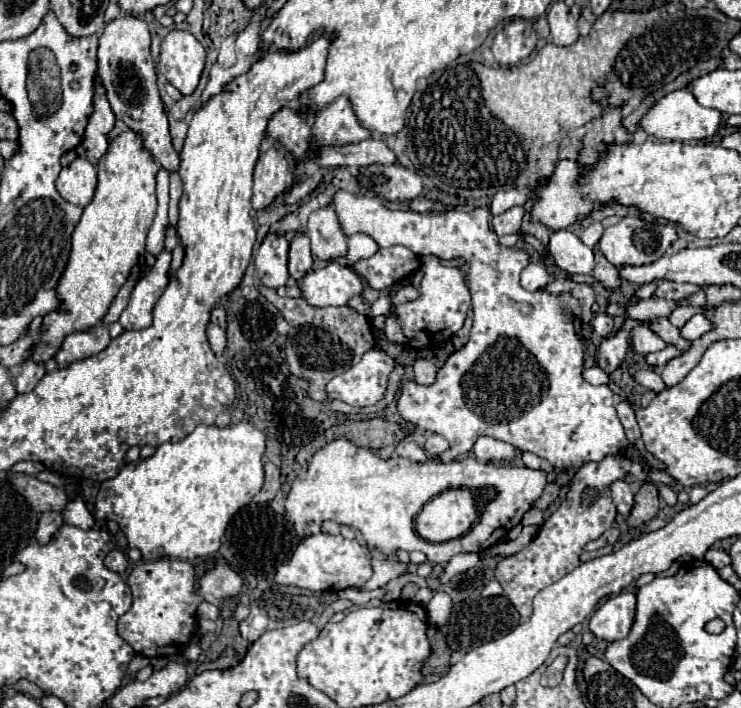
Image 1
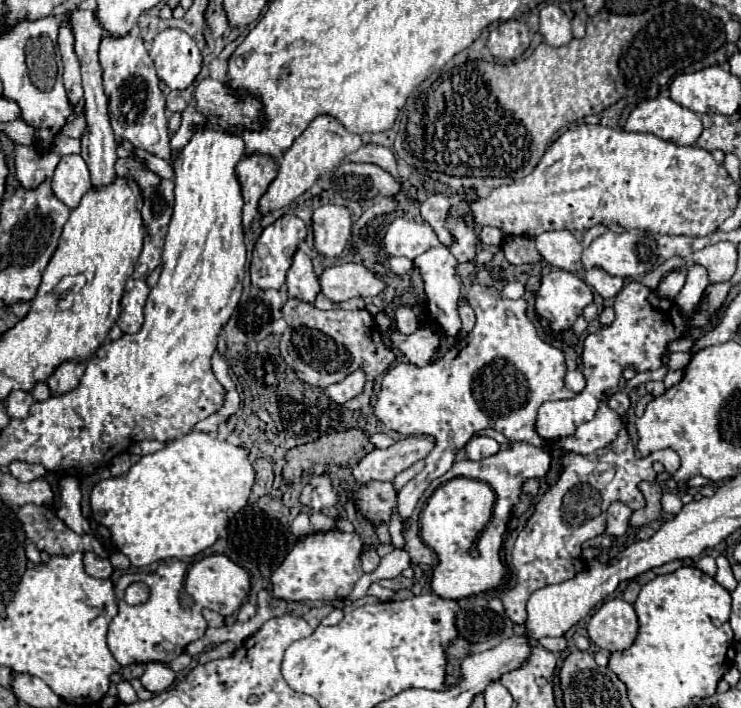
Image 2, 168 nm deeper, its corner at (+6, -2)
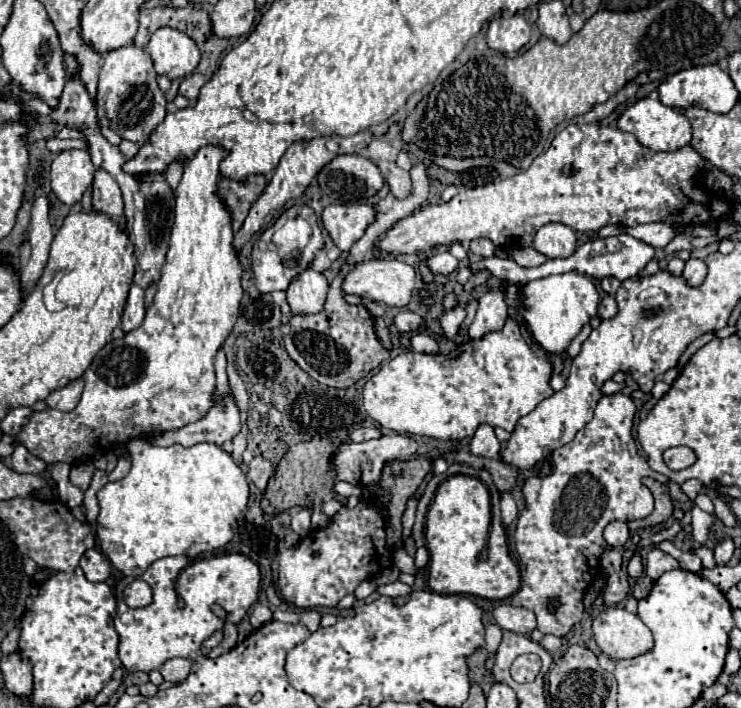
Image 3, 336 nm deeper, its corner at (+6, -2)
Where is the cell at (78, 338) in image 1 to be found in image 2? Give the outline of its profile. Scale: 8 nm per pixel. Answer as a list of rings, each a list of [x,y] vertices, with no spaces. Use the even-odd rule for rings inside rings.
[[[72,360],[62,362],[62,364],[52,372],[52,376],[48,378],[50,392],[52,392],[52,394],[64,394],[64,392],[76,388],[80,376],[84,374],[84,368],[86,368],[84,362],[72,362]]]

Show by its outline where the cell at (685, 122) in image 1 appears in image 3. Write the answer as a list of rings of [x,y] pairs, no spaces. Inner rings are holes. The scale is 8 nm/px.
[[[642,98],[638,100],[634,106],[630,106],[620,118],[618,118],[618,128],[622,132],[628,132],[628,134],[634,134],[636,140],[654,150],[654,152],[670,152],[670,150],[678,150],[682,146],[686,146],[692,138],[692,126],[688,122],[688,118],[676,110],[676,108],[670,108],[670,106],[664,106],[660,100],[654,100],[654,98]]]

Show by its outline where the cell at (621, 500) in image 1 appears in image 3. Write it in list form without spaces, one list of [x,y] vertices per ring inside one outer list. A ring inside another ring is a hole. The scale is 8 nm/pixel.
[[[610,522],[604,530],[604,540],[612,546],[612,548],[620,548],[626,544],[628,540],[628,526],[624,522]]]

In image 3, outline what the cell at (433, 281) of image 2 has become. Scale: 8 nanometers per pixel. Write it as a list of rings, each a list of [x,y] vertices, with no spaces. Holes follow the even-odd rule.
[[[436,252],[428,258],[428,266],[434,274],[452,274],[458,268],[458,260],[450,252]]]

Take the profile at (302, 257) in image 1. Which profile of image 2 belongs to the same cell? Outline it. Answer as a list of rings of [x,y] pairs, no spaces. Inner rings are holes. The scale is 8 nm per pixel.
[[[296,250],[294,258],[292,258],[292,266],[286,274],[286,286],[288,286],[288,294],[292,298],[298,298],[308,304],[312,304],[316,294],[320,292],[318,280],[314,276],[312,260],[302,250]]]

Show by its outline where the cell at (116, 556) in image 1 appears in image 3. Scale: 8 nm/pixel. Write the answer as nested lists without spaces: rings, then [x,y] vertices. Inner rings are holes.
[[[90,548],[82,560],[80,560],[80,568],[84,570],[84,576],[90,580],[90,582],[104,582],[110,572],[112,572],[112,564],[110,560],[98,552],[96,548]]]

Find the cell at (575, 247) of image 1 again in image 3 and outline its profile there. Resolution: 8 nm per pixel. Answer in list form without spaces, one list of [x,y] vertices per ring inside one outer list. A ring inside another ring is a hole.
[[[546,224],[536,232],[532,246],[548,258],[568,258],[576,250],[576,232],[566,224]]]

